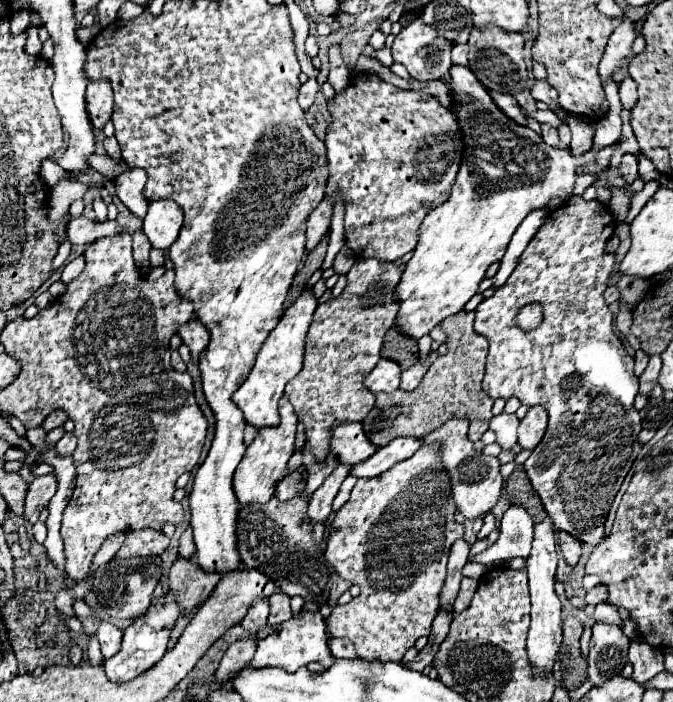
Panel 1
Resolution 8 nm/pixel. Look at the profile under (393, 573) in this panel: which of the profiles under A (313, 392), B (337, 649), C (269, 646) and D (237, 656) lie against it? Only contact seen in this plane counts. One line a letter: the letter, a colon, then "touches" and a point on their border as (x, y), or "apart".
A: apart
B: touches (350, 640)
C: touches (326, 628)
D: apart

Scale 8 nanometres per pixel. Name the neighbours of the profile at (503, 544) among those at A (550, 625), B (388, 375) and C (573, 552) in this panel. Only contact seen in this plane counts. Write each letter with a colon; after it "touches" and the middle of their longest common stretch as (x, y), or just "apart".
A: touches (531, 540)
B: apart
C: apart

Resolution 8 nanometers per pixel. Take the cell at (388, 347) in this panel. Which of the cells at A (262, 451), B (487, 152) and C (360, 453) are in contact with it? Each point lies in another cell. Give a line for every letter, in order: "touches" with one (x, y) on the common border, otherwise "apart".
A: apart
B: touches (403, 334)
C: apart

